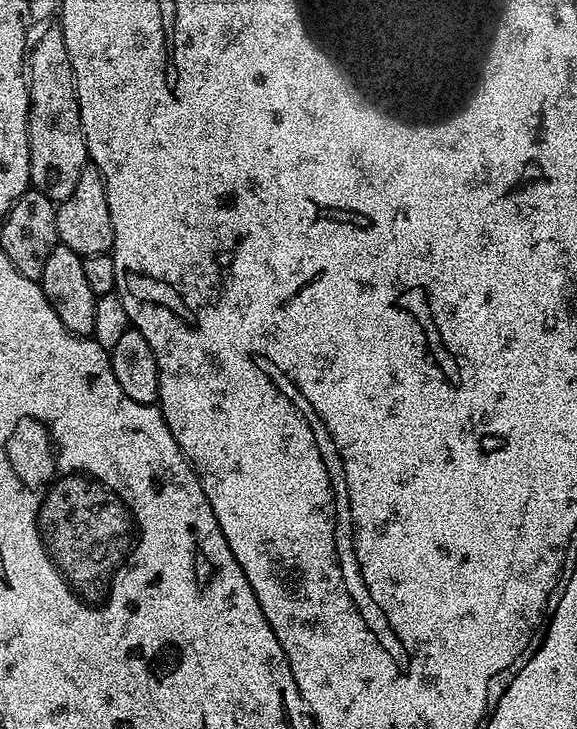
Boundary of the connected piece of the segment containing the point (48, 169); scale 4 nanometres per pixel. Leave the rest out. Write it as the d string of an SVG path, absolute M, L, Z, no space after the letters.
M59 26L48 27L43 29L45 32L37 40L35 37L26 56L30 184L35 191L46 194L46 198L63 202L74 194L78 178L82 170L89 167L90 161L64 31Z

